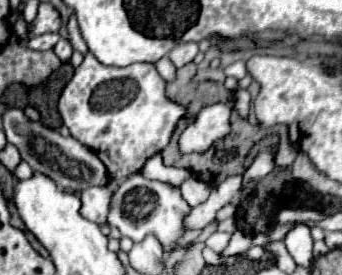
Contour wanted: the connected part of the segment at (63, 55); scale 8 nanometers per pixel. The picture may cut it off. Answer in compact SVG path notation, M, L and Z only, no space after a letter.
M61 38L61 40L55 44L55 54L57 54L63 62L69 62L69 58L71 58L71 54L73 54L71 42L65 40L65 38Z

